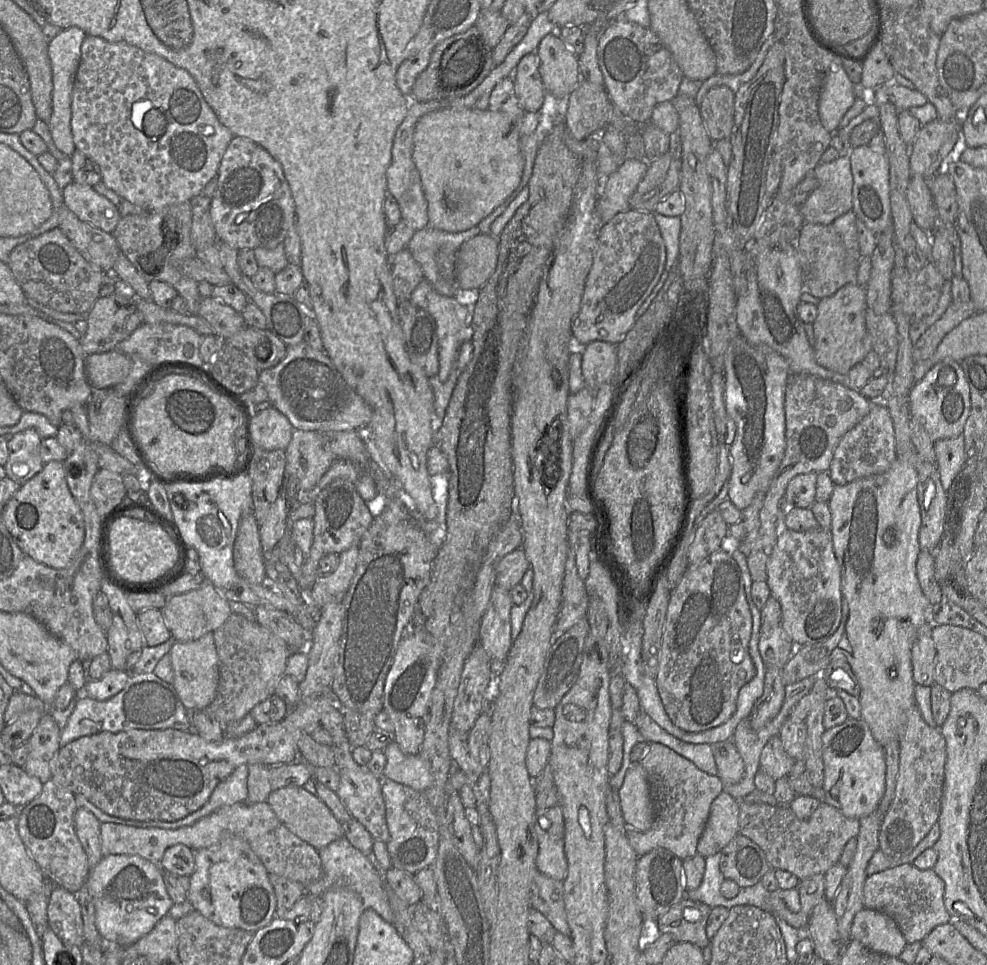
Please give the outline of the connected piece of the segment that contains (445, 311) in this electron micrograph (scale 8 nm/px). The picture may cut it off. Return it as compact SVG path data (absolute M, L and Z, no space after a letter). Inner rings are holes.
M425 279L415 287L409 301L427 311L435 319L438 337L439 370L438 378L444 382L456 364L459 349L465 341L471 340L473 305L461 304L455 297L438 293Z

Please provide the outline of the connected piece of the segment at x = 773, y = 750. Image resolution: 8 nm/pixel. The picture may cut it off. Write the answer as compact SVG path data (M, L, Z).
M779 735L769 739L760 756L760 769L777 780L787 776L795 760L785 751Z

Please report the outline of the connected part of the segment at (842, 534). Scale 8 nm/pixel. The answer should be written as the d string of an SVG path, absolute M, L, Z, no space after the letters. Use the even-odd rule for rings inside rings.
M897 458L892 467L883 474L873 475L866 478L854 480L845 485L835 485L831 498L828 502L832 519L831 535L833 541L834 553L841 569L841 591L842 591L842 619L838 629L832 636L823 642L808 644L796 647L793 655L782 669L782 679L784 685L799 682L807 677L817 677L829 664L831 659L836 656L844 656L851 666L858 683L860 685L860 709L861 719L863 719L870 728L874 739L884 746L888 741L898 739L900 729L905 721L905 713L915 704L911 649L917 637L918 629L927 622L930 622L933 607L923 594L916 575L916 563L921 551L919 544L919 530L921 527L921 512L917 496L918 474L916 470L906 462Z

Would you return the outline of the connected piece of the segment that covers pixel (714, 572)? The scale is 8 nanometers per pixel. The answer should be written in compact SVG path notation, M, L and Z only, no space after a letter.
M718 549L700 563L688 566L671 592L655 673L660 698L674 725L687 732L701 732L732 717L740 689L756 674L749 653L751 632L752 615L746 600L743 576L733 556Z

